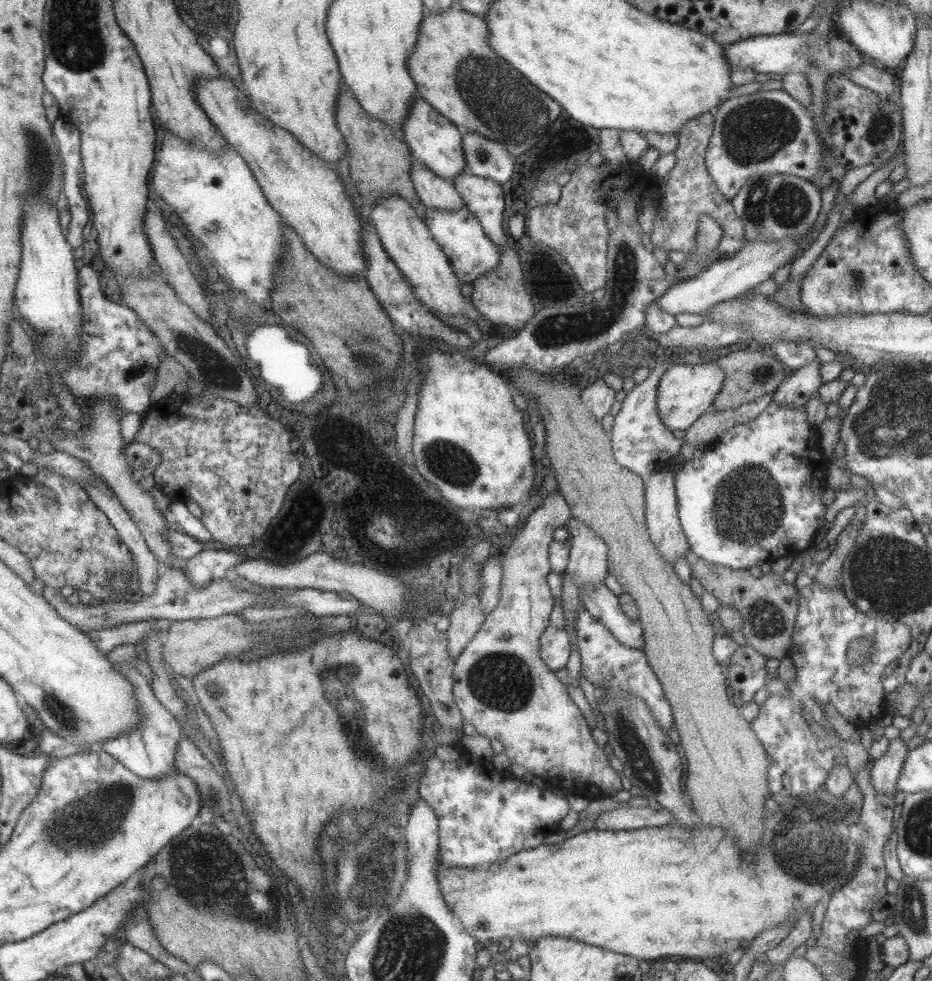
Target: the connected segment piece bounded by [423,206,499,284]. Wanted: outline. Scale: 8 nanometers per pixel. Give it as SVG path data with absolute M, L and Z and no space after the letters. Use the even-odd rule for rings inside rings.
M461 206L457 210L437 210L437 208L425 207L423 217L423 222L431 233L432 239L441 247L441 251L447 255L449 265L451 265L455 278L460 284L472 282L477 276L497 268L499 247L485 236L482 227L476 220L476 216L465 206Z

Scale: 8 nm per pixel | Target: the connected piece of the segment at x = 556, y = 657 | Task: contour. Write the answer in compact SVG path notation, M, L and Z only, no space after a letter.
M549 625L539 637L539 657L552 671L565 666L569 653L569 636L564 629Z

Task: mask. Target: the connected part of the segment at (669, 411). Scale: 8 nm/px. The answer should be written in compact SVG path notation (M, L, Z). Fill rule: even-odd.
M712 355L695 365L688 365L685 362L670 364L657 381L659 384L657 384L655 403L657 403L657 414L661 423L671 431L687 431L704 410L710 409L713 398L717 396L723 384L723 372L714 362L714 355Z

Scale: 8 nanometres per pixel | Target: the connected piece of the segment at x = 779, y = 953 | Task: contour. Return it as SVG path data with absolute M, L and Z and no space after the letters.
M812 909L806 911L806 914L802 915L788 932L786 938L778 946L765 953L769 964L783 965L785 960L803 949L807 940L811 937L811 913Z

